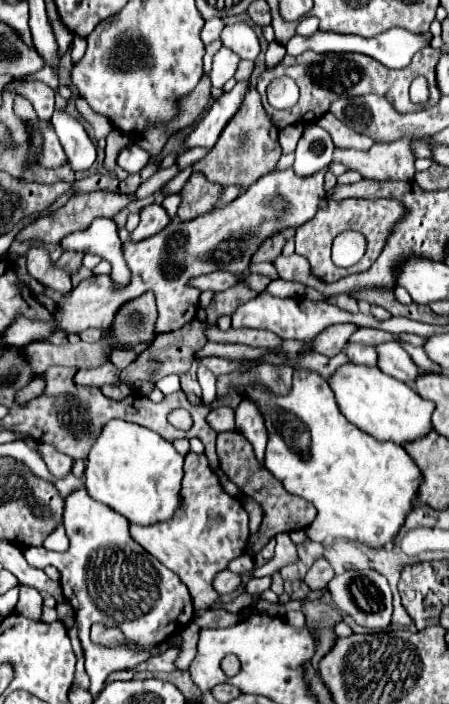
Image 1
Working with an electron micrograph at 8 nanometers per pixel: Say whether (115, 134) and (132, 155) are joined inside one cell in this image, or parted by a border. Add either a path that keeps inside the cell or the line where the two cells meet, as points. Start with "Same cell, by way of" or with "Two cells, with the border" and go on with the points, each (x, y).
Two cells, with the border (129, 174), (116, 163), (116, 157), (118, 157), (118, 153), (124, 147), (135, 142)

